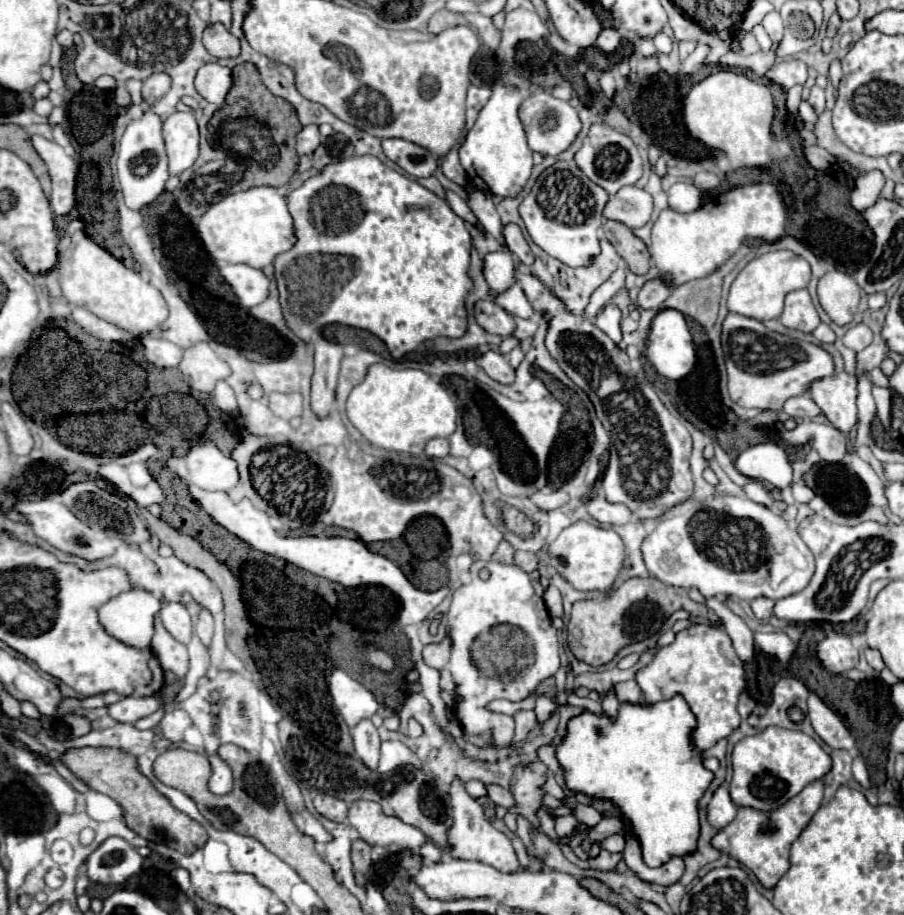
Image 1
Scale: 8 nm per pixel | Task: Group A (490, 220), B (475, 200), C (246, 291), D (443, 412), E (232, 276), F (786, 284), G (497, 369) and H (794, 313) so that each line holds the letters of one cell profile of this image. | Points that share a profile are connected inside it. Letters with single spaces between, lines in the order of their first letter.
A B
C E
D
F
G
H

